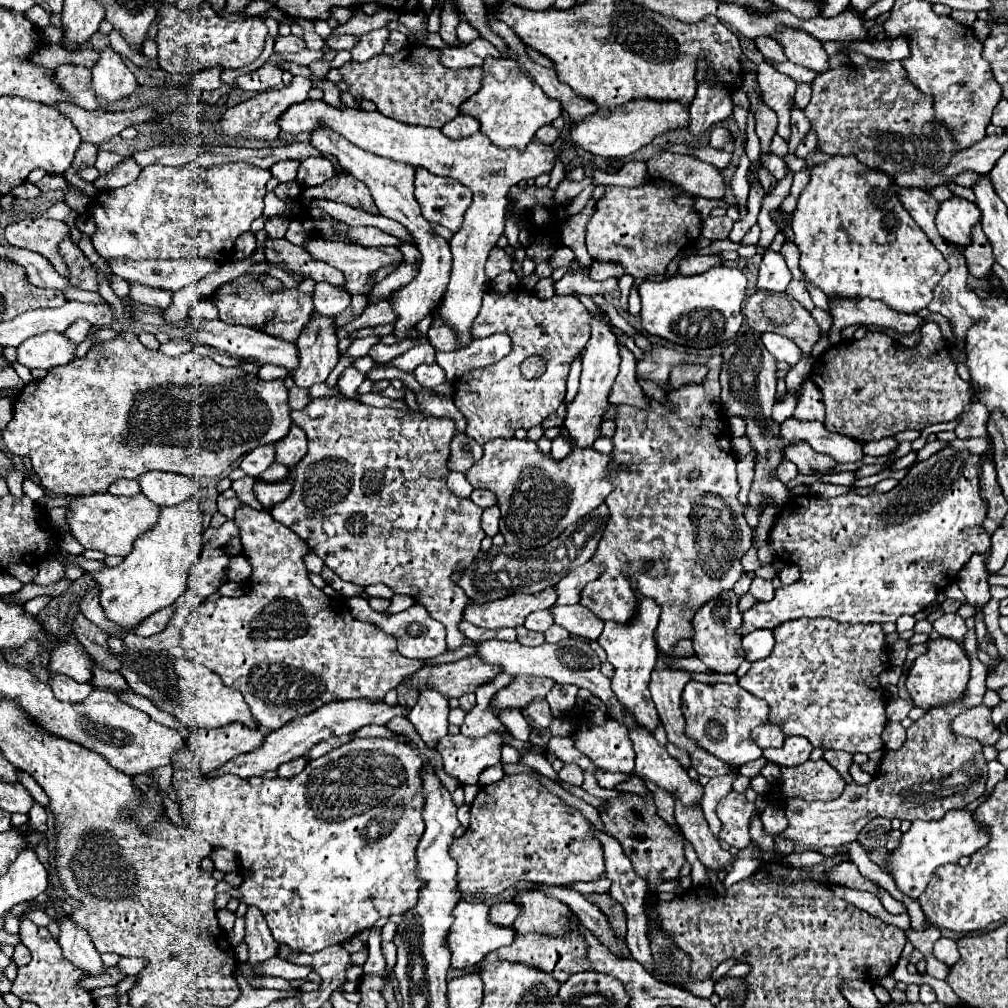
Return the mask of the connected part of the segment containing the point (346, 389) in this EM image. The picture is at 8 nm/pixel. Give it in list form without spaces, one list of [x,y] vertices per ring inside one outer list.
[[[347,368],[347,370],[343,370],[343,374],[339,376],[337,386],[341,388],[341,394],[343,394],[343,396],[353,398],[353,396],[357,394],[357,388],[361,386],[363,380],[365,380],[365,374],[361,374],[361,372],[355,370],[355,368]]]

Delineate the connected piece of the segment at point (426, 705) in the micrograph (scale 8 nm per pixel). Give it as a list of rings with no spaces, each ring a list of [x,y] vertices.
[[[423,690],[423,694],[419,694],[419,702],[409,712],[407,718],[429,750],[437,750],[439,738],[447,736],[447,714],[447,698],[443,698],[443,694],[435,690]]]

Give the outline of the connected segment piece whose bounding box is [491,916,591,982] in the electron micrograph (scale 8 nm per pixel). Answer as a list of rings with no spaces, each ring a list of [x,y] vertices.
[[[571,918],[571,934],[563,936],[563,938],[547,938],[541,934],[517,934],[515,942],[509,948],[499,948],[495,952],[491,952],[491,964],[499,962],[499,960],[509,960],[509,962],[519,962],[519,964],[527,964],[527,966],[535,966],[545,974],[551,974],[557,982],[567,980],[571,974],[575,972],[583,972],[589,970],[589,962],[585,958],[585,942],[581,940],[581,936],[577,934],[575,928],[577,918]]]

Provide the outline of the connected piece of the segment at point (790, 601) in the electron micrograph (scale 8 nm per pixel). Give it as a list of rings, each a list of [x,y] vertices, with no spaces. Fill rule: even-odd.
[[[943,448],[929,460],[913,466],[907,476],[889,492],[871,492],[867,496],[843,494],[835,498],[819,498],[815,494],[793,496],[779,512],[771,532],[769,546],[785,564],[797,564],[801,578],[791,586],[775,590],[773,600],[753,604],[743,614],[739,634],[757,628],[773,630],[781,622],[797,618],[827,616],[845,624],[895,622],[903,614],[915,614],[933,602],[939,590],[955,582],[959,570],[973,552],[991,548],[989,534],[981,528],[987,506],[979,496],[979,456],[967,450]]]

